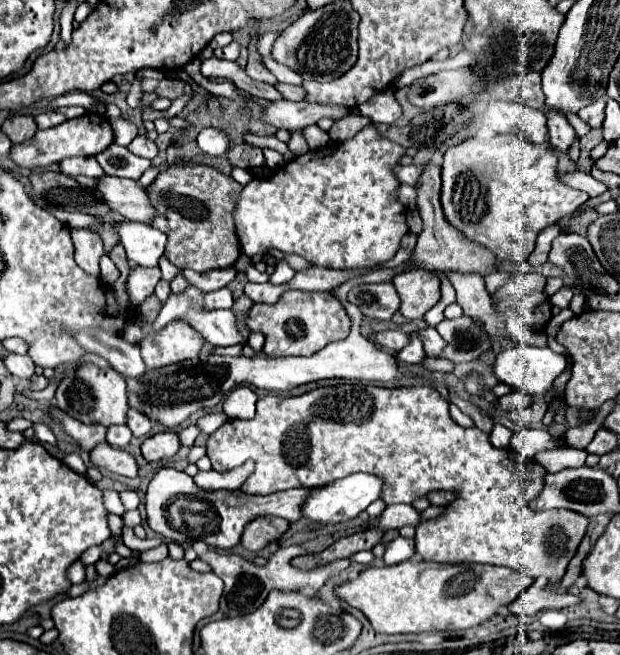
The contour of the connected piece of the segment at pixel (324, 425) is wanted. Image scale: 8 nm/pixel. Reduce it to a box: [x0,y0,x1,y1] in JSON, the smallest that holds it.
[207,385,589,585]

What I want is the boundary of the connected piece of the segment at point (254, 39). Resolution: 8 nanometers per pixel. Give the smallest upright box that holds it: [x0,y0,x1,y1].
[245,33,277,85]

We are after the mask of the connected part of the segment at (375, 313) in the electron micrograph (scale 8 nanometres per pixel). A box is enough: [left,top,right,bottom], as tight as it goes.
[349,281,399,321]

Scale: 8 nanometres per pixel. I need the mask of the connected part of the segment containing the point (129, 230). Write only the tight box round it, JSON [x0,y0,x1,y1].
[115,221,165,267]

